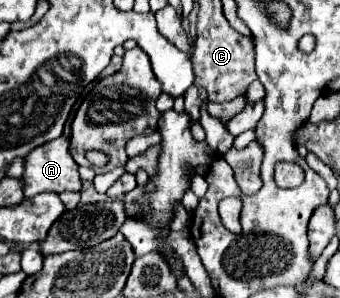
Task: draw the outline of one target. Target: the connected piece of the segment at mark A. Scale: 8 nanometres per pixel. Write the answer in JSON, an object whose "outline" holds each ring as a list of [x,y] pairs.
{"outline":[[[60,136],[52,142],[46,142],[38,148],[34,148],[24,162],[24,196],[26,198],[34,198],[40,192],[80,192],[82,190],[82,180],[78,176],[78,164],[72,160],[72,156],[68,154],[68,138]]]}

